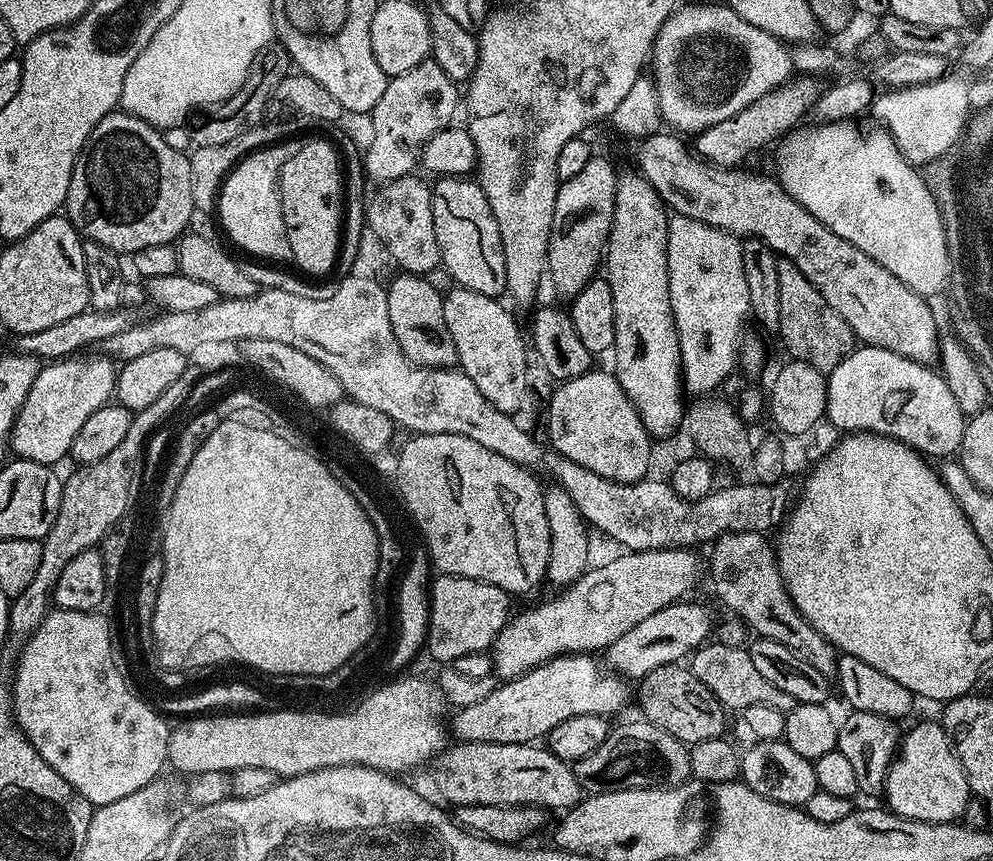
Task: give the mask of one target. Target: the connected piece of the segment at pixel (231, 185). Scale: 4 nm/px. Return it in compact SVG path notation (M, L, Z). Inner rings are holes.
M277 142L267 148L260 148L244 157L225 178L218 197L218 224L222 232L229 236L238 247L252 256L261 256L264 260L291 261L290 238L286 238L286 222L282 222L280 205L280 171L284 163L296 153L297 145Z

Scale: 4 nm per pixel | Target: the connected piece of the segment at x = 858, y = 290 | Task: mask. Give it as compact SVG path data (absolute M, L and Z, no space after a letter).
M668 130L653 132L639 141L640 149L636 152L640 175L650 182L650 186L654 186L661 200L675 215L694 218L711 228L731 232L734 236L766 242L766 246L770 246L777 257L794 262L794 266L798 266L798 270L802 270L802 274L810 278L810 282L822 294L822 298L826 298L828 305L842 314L857 341L873 348L890 350L918 364L931 365L937 359L941 339L936 336L936 316L925 297L894 278L894 274L874 262L874 258L862 254L858 246L850 246L846 238L838 238L838 234L822 226L822 222L818 222L814 214L807 212L798 201L786 194L779 180L771 175L768 177L740 172L742 170L739 167L722 168L710 164L689 149L688 153L679 139L683 140Z

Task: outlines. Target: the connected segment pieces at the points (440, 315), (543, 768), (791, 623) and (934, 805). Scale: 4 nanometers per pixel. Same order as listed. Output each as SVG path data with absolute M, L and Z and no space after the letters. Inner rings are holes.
M411 274L397 275L393 284L387 285L388 309L390 310L390 326L394 326L394 338L398 338L398 346L402 354L411 364L419 368L451 368L457 363L454 338L450 338L450 330L444 321L444 296L428 278Z
M458 742L445 747L436 757L436 788L452 806L530 806L531 808L575 808L582 799L582 789L573 765L560 760L547 747L530 744L495 744L494 742Z
M728 532L714 541L712 551L712 588L716 596L737 616L756 631L757 637L782 642L798 658L810 662L818 674L835 677L838 653L794 606L788 587L776 561L773 541L762 532Z
M924 720L903 733L882 796L888 799L887 811L907 820L950 824L963 817L970 799L968 779L943 723Z

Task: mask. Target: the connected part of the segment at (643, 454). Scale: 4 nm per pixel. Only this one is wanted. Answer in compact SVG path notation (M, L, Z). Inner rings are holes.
M593 370L578 378L563 381L557 388L560 389L553 394L548 404L548 436L552 439L551 447L555 451L567 460L578 462L578 466L586 466L586 470L594 470L594 474L602 474L602 478L610 478L610 482L633 484L649 475L653 437L648 435L638 410L630 398L626 398L626 390L622 390L611 371Z

